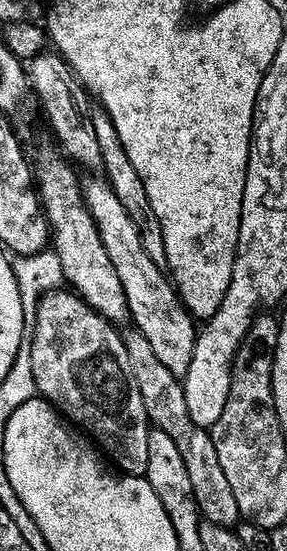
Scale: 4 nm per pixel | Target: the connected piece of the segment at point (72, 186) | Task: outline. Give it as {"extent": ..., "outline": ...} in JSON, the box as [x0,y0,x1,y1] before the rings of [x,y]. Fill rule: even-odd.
{"extent":[35,168,131,323],"outline":[[[76,168],[65,175],[67,177],[35,177],[43,208],[49,219],[55,251],[63,263],[65,280],[102,317],[114,323],[125,320],[128,322],[131,317],[128,297],[115,267],[112,266],[111,258],[107,255],[107,248],[100,237],[100,229],[92,217],[92,211],[85,204],[81,189],[82,178]]]}

